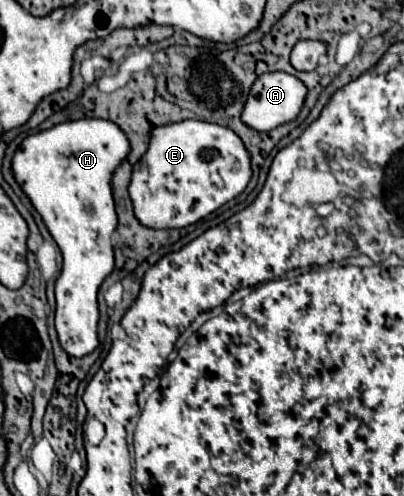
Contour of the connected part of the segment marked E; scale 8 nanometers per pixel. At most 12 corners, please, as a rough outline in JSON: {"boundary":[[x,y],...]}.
{"boundary":[[153,128],[129,194],[143,226],[183,228],[239,196],[233,130]]}

